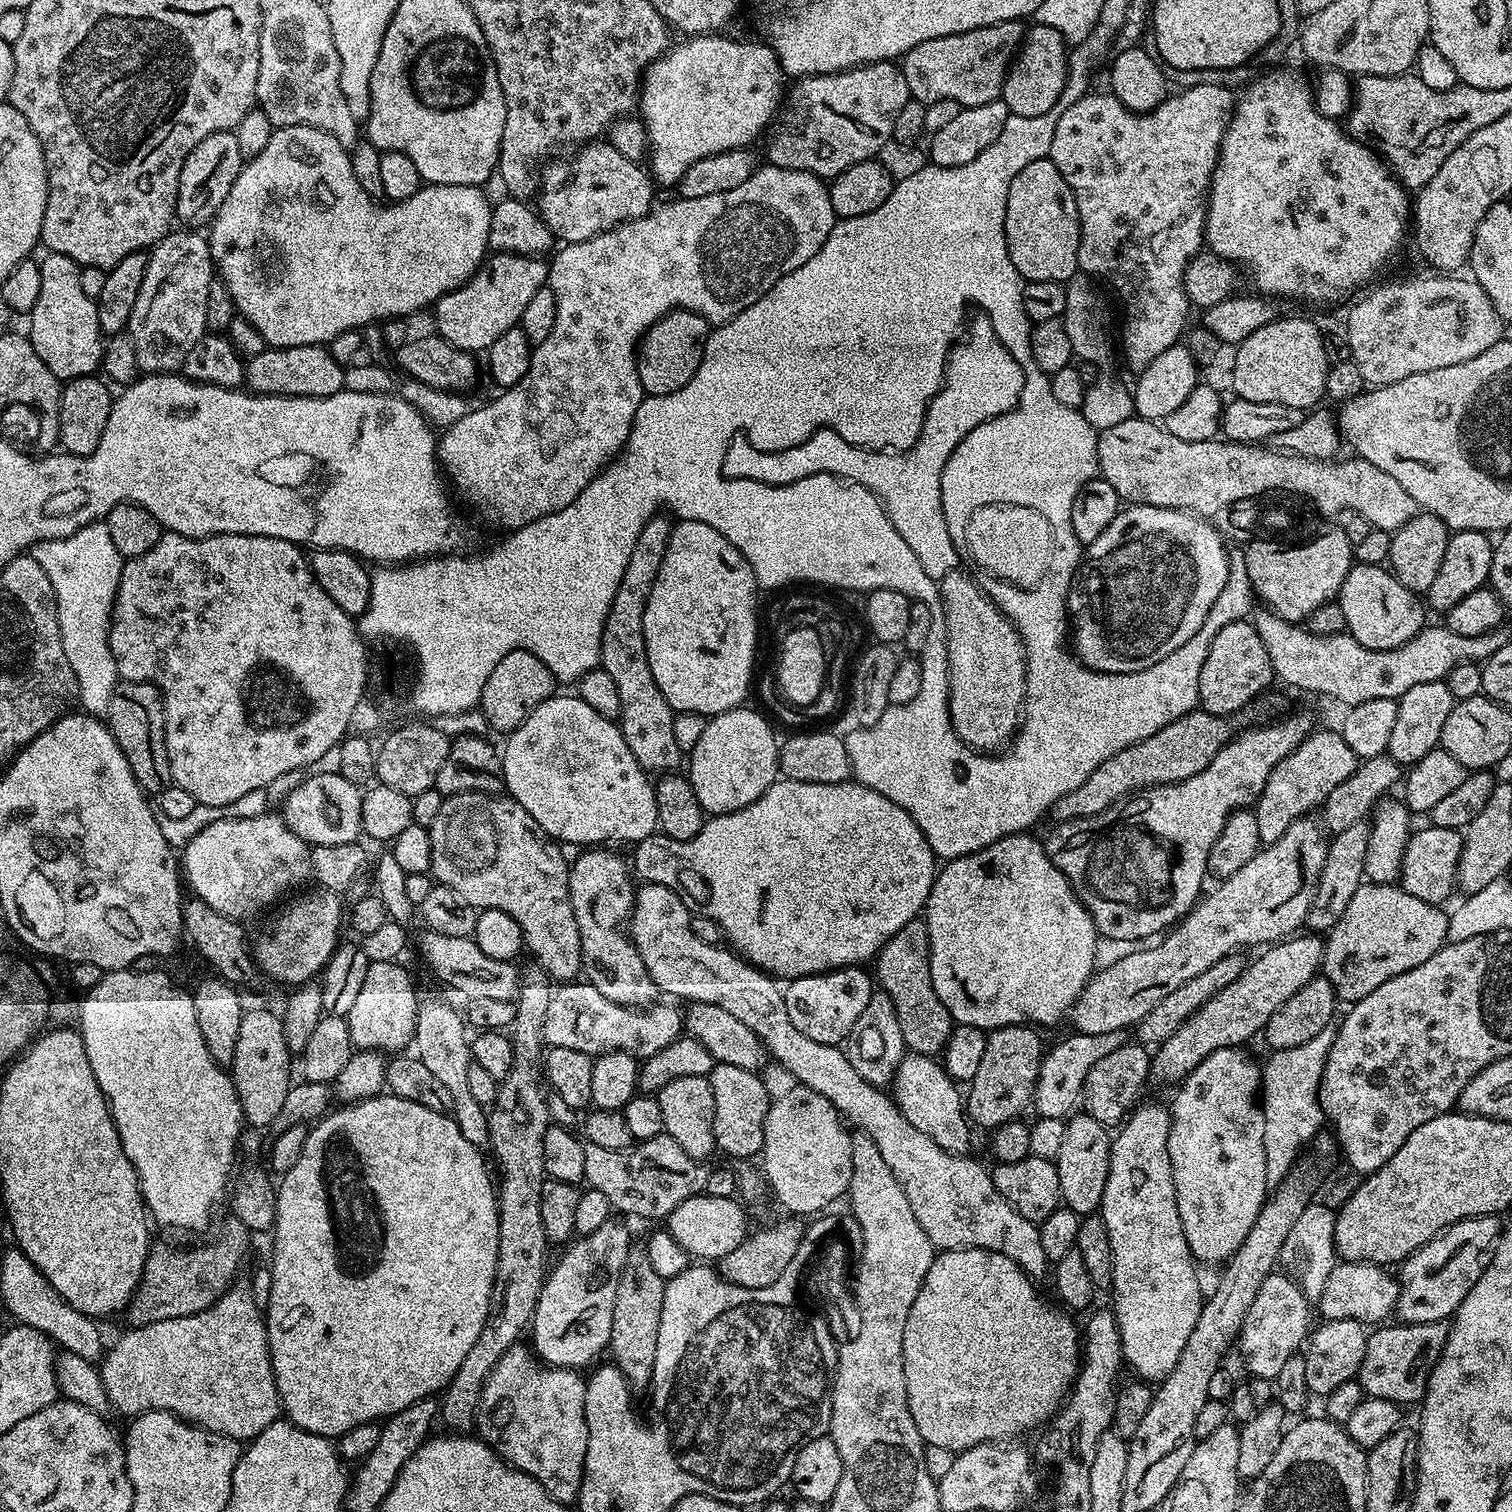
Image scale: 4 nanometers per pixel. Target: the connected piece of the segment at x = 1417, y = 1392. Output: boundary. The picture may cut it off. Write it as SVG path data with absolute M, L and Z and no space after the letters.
M1448 1320L1417 1324L1395 1323L1369 1331L1366 1358L1362 1358L1358 1381L1365 1397L1382 1398L1401 1406L1415 1405L1423 1401L1432 1368L1444 1353L1450 1324Z

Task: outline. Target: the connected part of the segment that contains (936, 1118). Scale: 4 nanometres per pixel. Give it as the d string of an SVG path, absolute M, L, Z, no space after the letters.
M908 1054L892 1075L890 1095L896 1109L904 1115L906 1122L910 1122L910 1126L922 1130L926 1138L934 1138L934 1142L938 1142L942 1150L962 1156L972 1144L973 1129L966 1115L961 1089L959 1092L956 1088L959 1088L957 1081L945 1072L939 1059Z

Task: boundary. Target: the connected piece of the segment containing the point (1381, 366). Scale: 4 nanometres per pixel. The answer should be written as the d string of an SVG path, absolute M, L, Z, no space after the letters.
M1456 274L1428 275L1432 276L1412 276L1409 280L1392 280L1389 284L1377 283L1368 290L1373 292L1365 291L1365 296L1353 306L1348 316L1346 335L1352 360L1358 370L1362 370L1365 385L1393 384L1410 378L1410 374L1442 370L1442 366L1458 366L1458 362L1466 362L1466 358L1474 358L1482 354L1482 350L1490 350L1490 346L1502 339L1505 323L1480 284L1471 278L1459 280L1461 277Z

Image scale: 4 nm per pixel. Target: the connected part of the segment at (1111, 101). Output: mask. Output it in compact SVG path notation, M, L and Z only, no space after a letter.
M1196 84L1185 92L1169 95L1153 112L1131 112L1117 96L1107 91L1085 94L1078 98L1060 112L1058 126L1054 126L1054 142L1050 142L1050 150L1047 159L1058 166L1058 174L1066 178L1066 186L1074 194L1074 202L1078 206L1078 218L1080 219L1080 245L1078 246L1079 271L1089 277L1097 276L1105 280L1114 291L1120 295L1124 303L1124 356L1133 370L1139 370L1150 366L1158 354L1170 350L1170 346L1181 343L1186 329L1189 327L1188 312L1190 305L1188 296L1184 292L1184 271L1186 266L1205 247L1204 239L1204 218L1208 202L1208 187L1212 185L1212 175L1216 169L1216 159L1220 156L1220 143L1224 132L1228 129L1228 117L1234 107L1234 95L1228 88L1220 84Z

